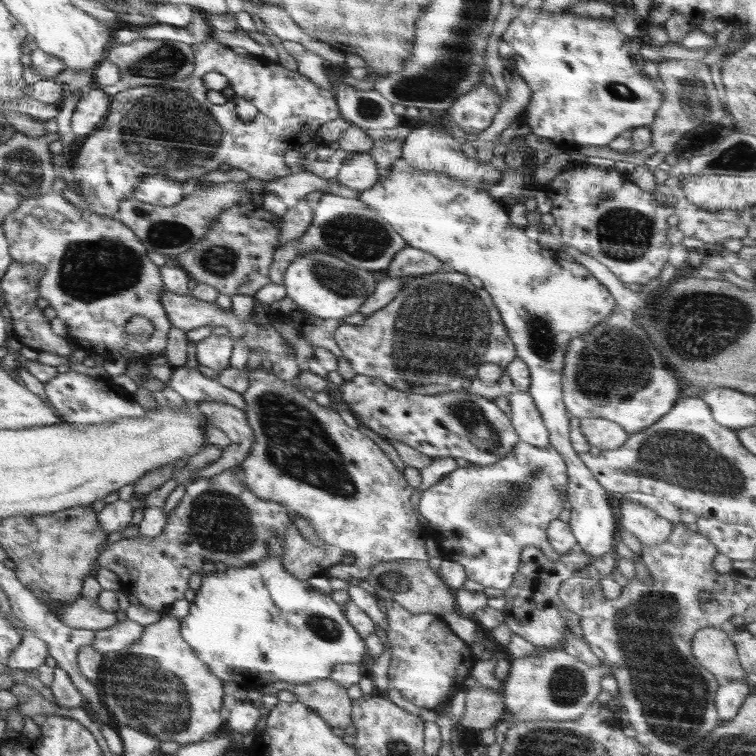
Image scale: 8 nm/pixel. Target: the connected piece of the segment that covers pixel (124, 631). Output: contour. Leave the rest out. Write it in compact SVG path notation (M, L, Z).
M126 619L108 628L95 631L95 639L90 645L102 656L106 656L108 653L128 648L142 636L142 633L143 626L140 623Z

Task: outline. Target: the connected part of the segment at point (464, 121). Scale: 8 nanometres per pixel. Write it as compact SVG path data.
M482 82L454 100L447 115L466 133L482 132L492 124L501 100L494 89Z

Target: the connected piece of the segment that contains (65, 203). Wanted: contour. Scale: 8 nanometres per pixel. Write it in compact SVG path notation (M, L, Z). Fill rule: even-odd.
M54 192L46 193L32 199L24 199L23 202L18 205L16 210L13 210L9 215L4 217L1 227L4 229L9 246L9 255L12 257L12 260L30 264L33 267L35 264L39 264L39 267L44 269L44 276L41 278L38 285L38 294L40 295L40 298L48 300L49 306L54 308L57 317L60 318L60 320L64 320L67 324L70 333L68 340L70 340L70 342L73 342L78 348L85 350L88 354L98 354L98 356L103 356L106 358L106 361L132 361L136 358L142 358L144 355L150 353L158 354L165 350L166 340L168 340L168 331L172 328L170 319L161 303L161 294L166 291L165 286L160 276L159 266L150 261L145 245L133 233L131 228L122 224L116 217L102 216L92 212L90 209L81 209L75 204L72 204L69 200L66 200L62 195L55 194ZM136 315L145 316L145 318L151 320L154 325L154 332L149 336L148 341L139 341L126 332L126 323L130 318Z

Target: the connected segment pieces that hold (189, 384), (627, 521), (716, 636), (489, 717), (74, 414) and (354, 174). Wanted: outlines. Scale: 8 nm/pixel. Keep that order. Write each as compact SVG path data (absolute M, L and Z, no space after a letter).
M187 366L174 368L172 378L166 384L174 392L185 396L188 402L224 402L234 408L246 410L242 395L226 389L217 380L206 378L197 368Z
M633 500L622 501L617 524L620 529L637 536L642 545L660 544L674 530L672 522L658 516L651 508Z
M706 627L695 632L691 640L695 660L717 679L746 679L732 639L719 628Z
M476 684L465 694L466 708L460 724L469 730L492 728L505 717L506 708L501 691Z
M69 369L58 373L55 378L45 382L44 391L52 407L60 413L63 423L72 425L102 425L116 419L138 419L144 417L144 411L133 394L118 387L109 379L86 376Z
M368 153L348 155L337 174L338 182L344 187L363 192L378 182L379 170Z

